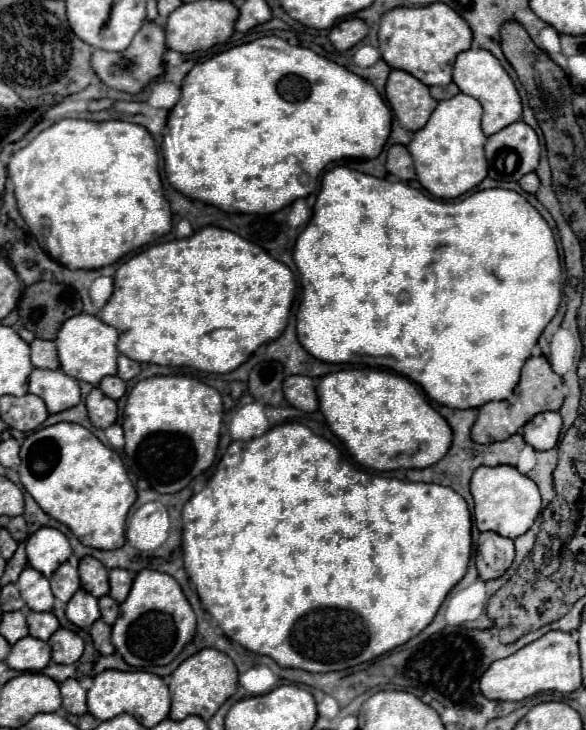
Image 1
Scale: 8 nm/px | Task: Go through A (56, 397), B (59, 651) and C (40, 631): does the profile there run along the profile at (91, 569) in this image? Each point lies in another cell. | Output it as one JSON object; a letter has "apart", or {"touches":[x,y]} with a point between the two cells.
{"A":"apart","B":"apart","C":"apart"}

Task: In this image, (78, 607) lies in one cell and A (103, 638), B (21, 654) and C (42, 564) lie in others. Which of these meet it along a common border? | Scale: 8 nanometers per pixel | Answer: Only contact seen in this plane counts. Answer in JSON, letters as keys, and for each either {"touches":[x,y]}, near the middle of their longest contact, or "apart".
{"A":{"touches":[93,623]},"B":"apart","C":"apart"}

